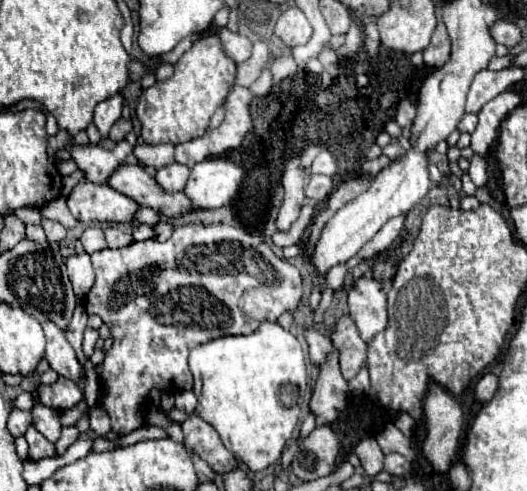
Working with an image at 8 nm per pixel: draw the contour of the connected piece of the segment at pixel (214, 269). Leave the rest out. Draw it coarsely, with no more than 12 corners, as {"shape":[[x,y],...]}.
{"shape":[[183,224],[91,254],[87,314],[113,338],[99,406],[119,436],[153,388],[193,390],[187,356],[275,320],[299,270],[257,234]]}

